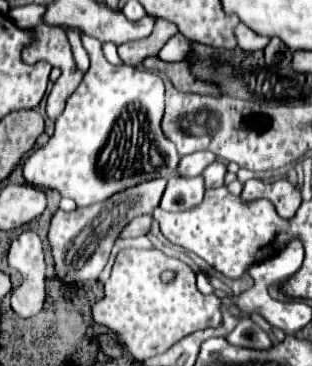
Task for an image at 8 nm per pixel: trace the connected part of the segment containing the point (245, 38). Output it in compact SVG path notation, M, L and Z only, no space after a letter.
M244 23L236 27L236 37L238 37L238 47L242 47L244 51L258 51L258 49L264 49L268 43L268 37L254 33Z

